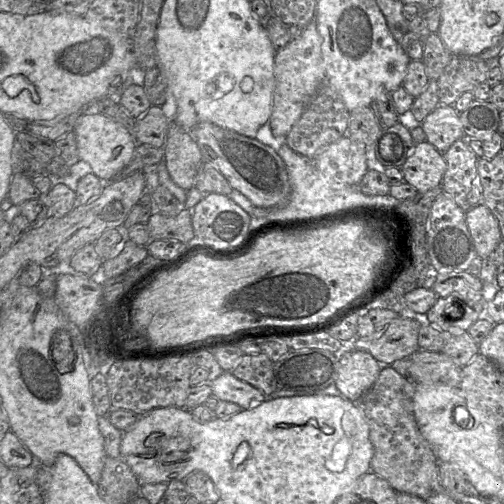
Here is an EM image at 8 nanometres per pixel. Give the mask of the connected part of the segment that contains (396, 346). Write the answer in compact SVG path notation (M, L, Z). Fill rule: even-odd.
M410 313L400 314L392 321L384 333L376 339L355 337L350 342L342 342L340 354L348 351L366 351L381 365L391 365L419 350L419 322Z

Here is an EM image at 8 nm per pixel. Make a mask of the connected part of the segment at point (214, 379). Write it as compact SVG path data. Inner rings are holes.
M222 372L219 375L210 374L210 385L213 396L220 401L235 403L242 410L257 406L266 399L260 390L237 379L231 372Z

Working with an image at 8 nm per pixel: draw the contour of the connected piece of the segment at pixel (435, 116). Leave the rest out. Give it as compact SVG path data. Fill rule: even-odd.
M437 106L422 122L426 141L445 153L456 141L464 138L460 113L454 106Z

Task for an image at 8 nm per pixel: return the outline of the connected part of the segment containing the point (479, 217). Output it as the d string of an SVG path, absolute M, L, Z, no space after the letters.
M485 205L466 212L466 223L478 257L487 258L502 240L499 223Z

